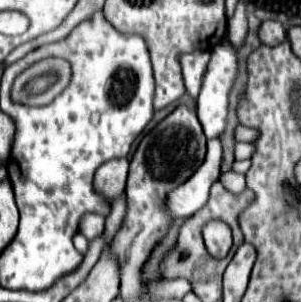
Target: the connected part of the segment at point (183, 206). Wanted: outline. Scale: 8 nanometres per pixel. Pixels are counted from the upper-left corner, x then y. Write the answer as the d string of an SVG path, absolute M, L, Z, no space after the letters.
M209 140L207 142L207 156L203 164L195 170L195 174L185 180L181 186L173 188L165 200L165 212L173 220L185 220L193 216L209 198L209 188L215 180L219 180L219 168L221 168L221 142Z

